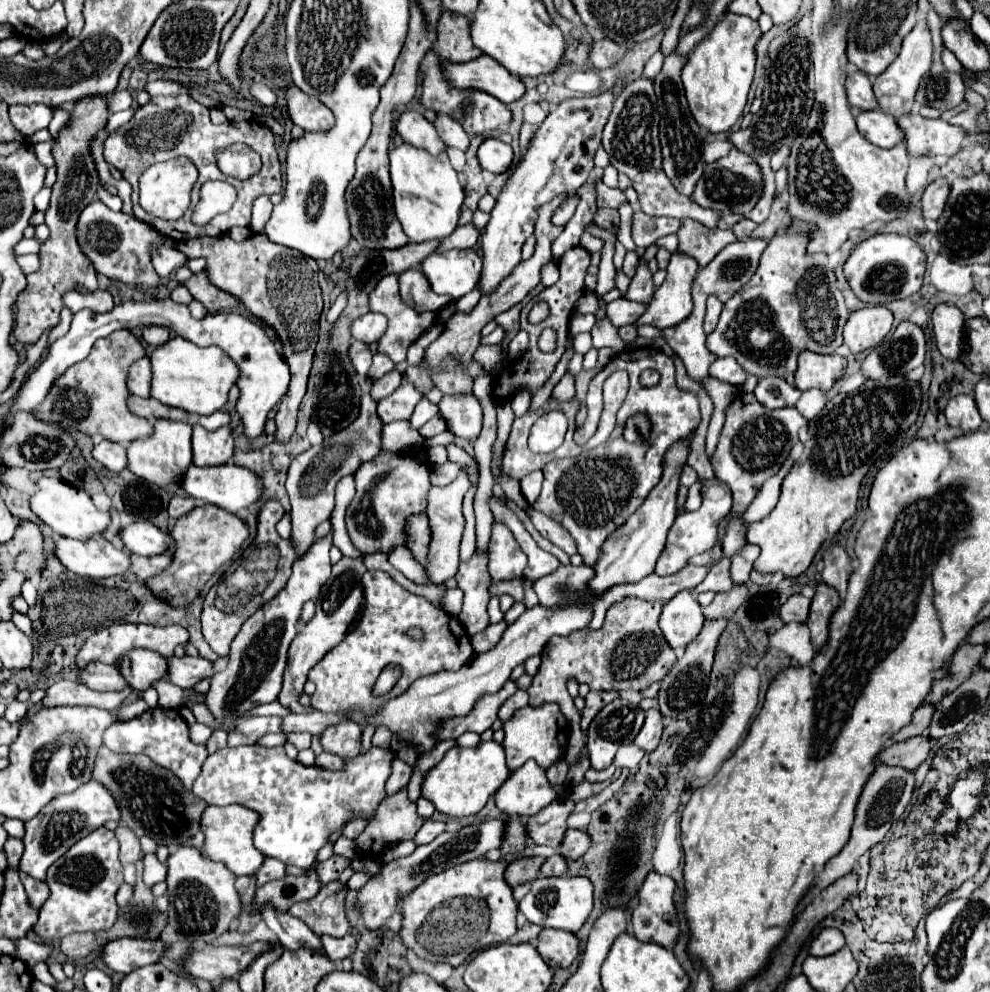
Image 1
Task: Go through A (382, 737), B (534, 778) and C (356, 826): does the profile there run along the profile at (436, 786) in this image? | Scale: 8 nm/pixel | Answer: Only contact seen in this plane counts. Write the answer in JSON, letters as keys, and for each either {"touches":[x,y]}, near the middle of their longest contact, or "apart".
{"A":"apart","B":{"touches":[503,782]},"C":"apart"}

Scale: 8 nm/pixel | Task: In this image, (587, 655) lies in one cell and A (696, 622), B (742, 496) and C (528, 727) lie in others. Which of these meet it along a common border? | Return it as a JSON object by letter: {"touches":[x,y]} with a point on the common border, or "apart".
{"A":{"touches":[663,633]},"B":"apart","C":{"touches":[559,709]}}

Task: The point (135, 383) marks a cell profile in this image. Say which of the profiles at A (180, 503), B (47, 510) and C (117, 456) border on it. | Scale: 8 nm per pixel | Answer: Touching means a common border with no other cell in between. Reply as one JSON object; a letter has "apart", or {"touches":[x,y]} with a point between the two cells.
{"A":"apart","B":"apart","C":"apart"}

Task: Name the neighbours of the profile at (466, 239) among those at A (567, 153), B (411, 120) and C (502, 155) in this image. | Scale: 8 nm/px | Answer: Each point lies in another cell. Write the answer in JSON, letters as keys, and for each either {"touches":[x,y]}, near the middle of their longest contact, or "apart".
{"A":{"touches":[480,237]},"B":"apart","C":"apart"}

